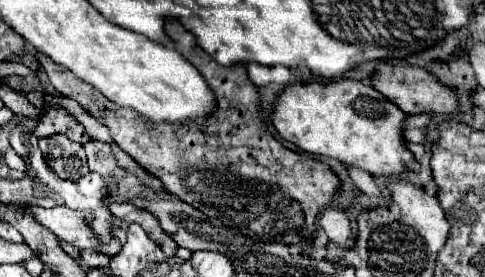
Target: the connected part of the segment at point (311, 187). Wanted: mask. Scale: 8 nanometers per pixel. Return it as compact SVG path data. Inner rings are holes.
M177 20L165 22L165 34L173 40L177 52L207 80L217 102L217 110L211 116L175 124L151 122L131 108L113 104L91 84L83 82L49 56L37 52L35 58L41 62L57 94L75 100L85 112L103 122L111 130L113 142L143 170L159 178L167 192L183 198L183 202L197 210L219 218L225 226L247 234L255 242L301 244L303 238L309 238L315 232L319 210L331 206L339 178L325 162L283 148L281 142L269 134L257 110L259 94L247 80L243 66L225 68L217 64L199 50L193 34Z

